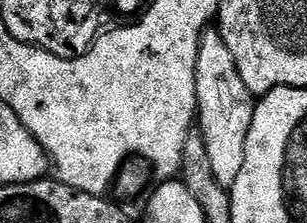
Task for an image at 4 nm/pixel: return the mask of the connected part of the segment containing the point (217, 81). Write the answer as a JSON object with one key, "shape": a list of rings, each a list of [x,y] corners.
{"shape":[[[208,29],[200,37],[196,53],[196,101],[196,127],[208,149],[208,162],[212,164],[212,173],[216,173],[216,181],[220,181],[222,187],[229,189],[233,187],[236,177],[240,177],[240,169],[244,165],[244,145],[248,129],[252,125],[256,96],[248,89],[248,85],[244,85],[244,77],[240,77],[236,69],[236,60],[228,49],[228,41],[224,41],[221,31],[217,29]]]}

